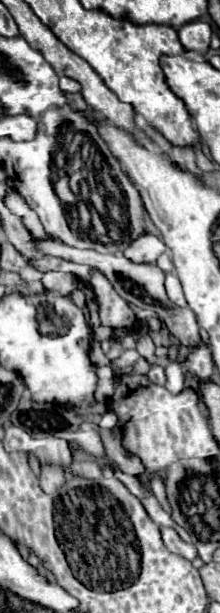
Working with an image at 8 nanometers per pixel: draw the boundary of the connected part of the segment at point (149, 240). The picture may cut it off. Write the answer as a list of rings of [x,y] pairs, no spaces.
[[[148,233],[148,235],[142,235],[136,241],[132,241],[130,247],[124,251],[124,257],[128,257],[134,263],[150,263],[150,265],[154,265],[156,259],[164,251],[166,251],[166,245],[162,243],[162,239]]]

